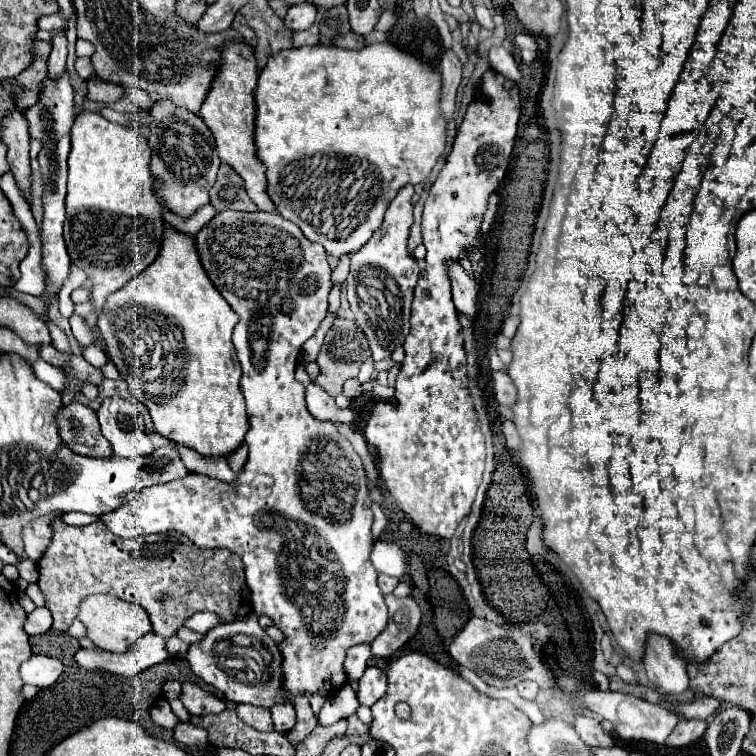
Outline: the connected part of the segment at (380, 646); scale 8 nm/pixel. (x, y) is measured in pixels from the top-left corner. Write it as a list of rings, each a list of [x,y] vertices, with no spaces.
[[[389,594],[385,596],[385,604],[389,608],[389,624],[371,644],[375,666],[389,662],[391,654],[415,636],[421,622],[421,608],[413,598],[397,598]]]

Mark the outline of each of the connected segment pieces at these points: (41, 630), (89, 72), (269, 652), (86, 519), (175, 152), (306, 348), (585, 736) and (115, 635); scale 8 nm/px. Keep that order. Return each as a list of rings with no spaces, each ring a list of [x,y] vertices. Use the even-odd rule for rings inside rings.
[[[35,608],[31,614],[27,614],[23,628],[31,636],[33,634],[45,634],[51,628],[51,612],[47,608]]]
[[[77,58],[77,60],[75,60],[75,70],[77,70],[77,74],[79,74],[81,78],[85,78],[85,80],[89,80],[89,78],[95,76],[95,68],[93,68],[93,64],[91,64],[91,58]]]
[[[253,612],[237,622],[211,628],[205,638],[189,646],[187,656],[191,670],[201,680],[221,690],[231,702],[245,702],[263,708],[281,702],[281,652],[263,632],[257,614]]]
[[[73,512],[73,514],[63,514],[63,520],[67,524],[73,524],[73,526],[87,526],[87,524],[97,522],[99,518],[97,516],[89,516],[89,514],[81,514],[81,512]]]
[[[173,100],[153,102],[149,118],[149,148],[153,152],[151,172],[165,182],[157,194],[175,214],[191,216],[199,206],[209,204],[209,188],[213,186],[219,170],[219,156],[213,134],[199,114],[177,106]]]
[[[329,312],[329,314],[325,316],[325,320],[321,322],[321,326],[317,328],[317,332],[303,344],[303,362],[311,362],[311,360],[317,358],[319,348],[321,348],[321,344],[323,344],[323,338],[325,338],[325,334],[327,334],[327,330],[331,328],[331,324],[333,324],[335,318],[337,318],[337,316]]]
[[[575,716],[573,728],[579,734],[579,738],[589,746],[613,746],[613,738],[609,734],[605,734],[601,724],[593,718]]]
[[[105,594],[87,596],[79,606],[77,620],[85,624],[87,638],[97,648],[107,652],[127,652],[143,634],[151,630],[151,622],[149,622],[149,616],[145,614],[145,608],[131,604],[127,600],[121,600],[117,596],[105,596]]]

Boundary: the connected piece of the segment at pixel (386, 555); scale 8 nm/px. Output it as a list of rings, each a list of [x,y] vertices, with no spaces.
[[[381,540],[375,542],[375,548],[371,552],[371,562],[373,562],[377,572],[401,578],[403,572],[405,572],[405,554],[401,550],[401,558],[399,558],[397,550],[389,550],[391,546],[397,546],[397,544],[381,542]]]

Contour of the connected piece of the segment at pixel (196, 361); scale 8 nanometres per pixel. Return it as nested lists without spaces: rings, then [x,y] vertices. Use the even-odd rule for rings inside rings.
[[[167,224],[155,262],[145,268],[143,274],[131,278],[121,290],[109,294],[101,318],[97,320],[101,336],[109,346],[111,360],[127,380],[133,396],[149,408],[155,432],[189,446],[203,456],[231,454],[243,444],[245,432],[249,430],[245,400],[239,388],[241,366],[231,342],[235,324],[237,314],[233,314],[233,308],[221,298],[219,290],[213,288],[213,282],[201,266],[195,238]]]

